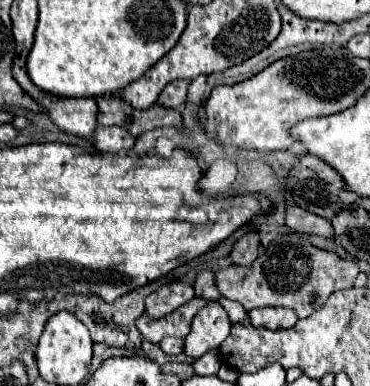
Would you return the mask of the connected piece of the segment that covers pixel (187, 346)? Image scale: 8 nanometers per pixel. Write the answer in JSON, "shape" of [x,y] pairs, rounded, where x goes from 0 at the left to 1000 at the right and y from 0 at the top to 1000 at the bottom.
{"shape":[[[562,782],[557,798],[524,819],[514,865],[497,876],[497,917],[530,933],[568,907],[589,907],[595,886],[616,876],[622,845],[627,834],[611,803],[584,782]]]}

